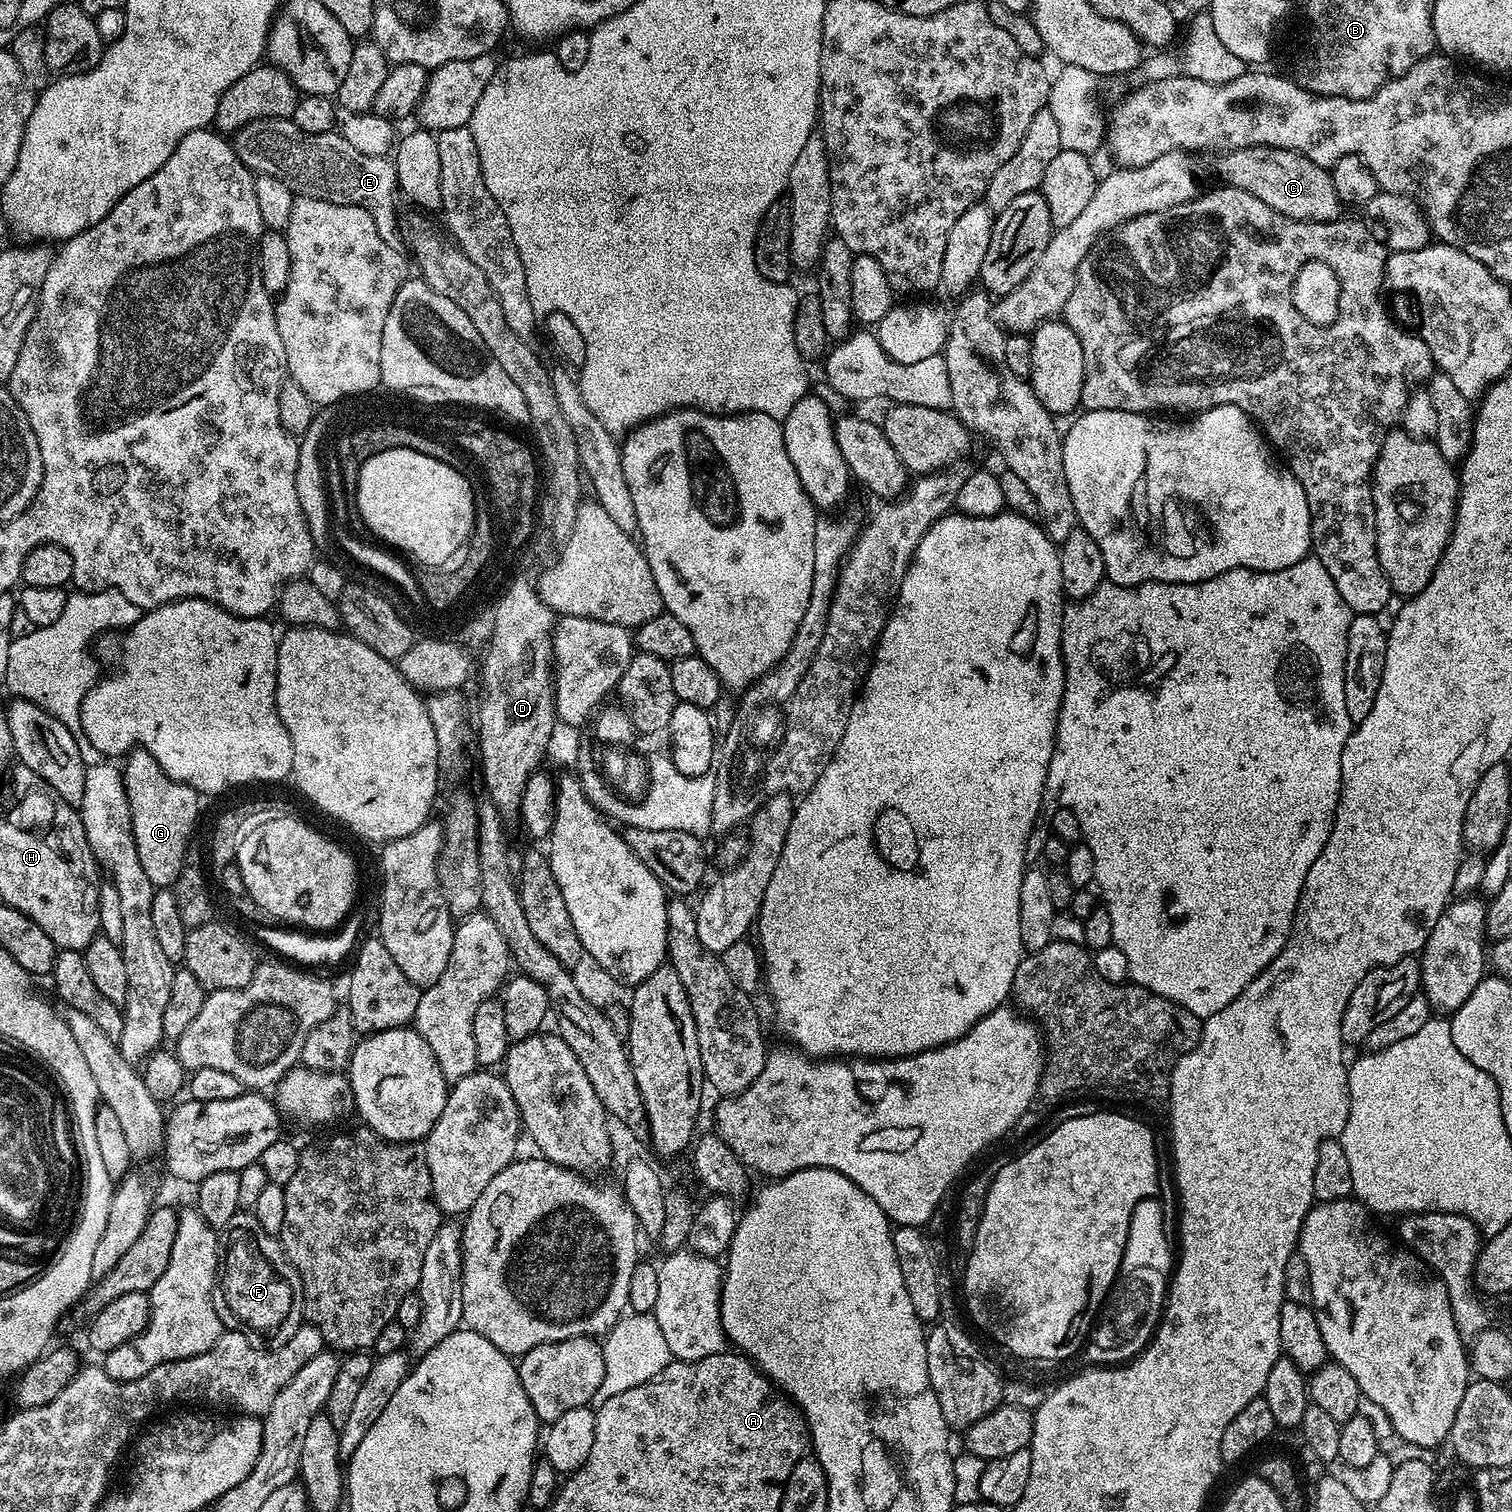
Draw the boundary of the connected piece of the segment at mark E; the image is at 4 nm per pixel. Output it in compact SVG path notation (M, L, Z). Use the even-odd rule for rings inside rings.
M260 119L250 121L242 126L231 137L232 149L238 158L254 174L278 178L296 196L309 196L335 204L349 204L364 208L374 218L374 226L378 226L378 234L384 241L395 245L398 240L398 215L396 216L396 196L398 200L398 185L396 182L396 165L387 155L371 156L354 150L339 131L326 134L306 134L294 126L289 119Z

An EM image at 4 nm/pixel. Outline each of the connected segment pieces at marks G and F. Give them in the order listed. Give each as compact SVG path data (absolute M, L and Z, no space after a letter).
M133 750L123 757L122 773L132 815L134 845L142 870L154 888L171 887L178 878L176 872L180 868L184 840L195 816L195 797L188 789L167 780L166 770L143 750Z
M251 1211L235 1212L226 1229L232 1235L228 1249L222 1252L222 1288L224 1284L224 1304L228 1312L237 1320L239 1331L249 1340L265 1350L278 1350L298 1334L300 1325L305 1323L304 1296L300 1293L298 1270L286 1258L284 1247L273 1233L262 1230L258 1218Z

